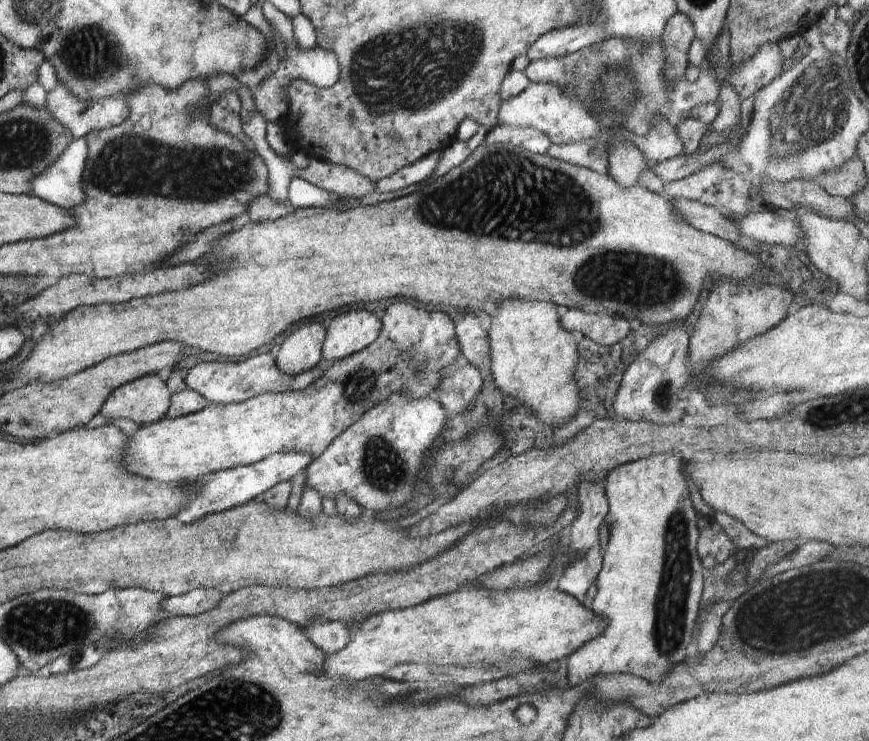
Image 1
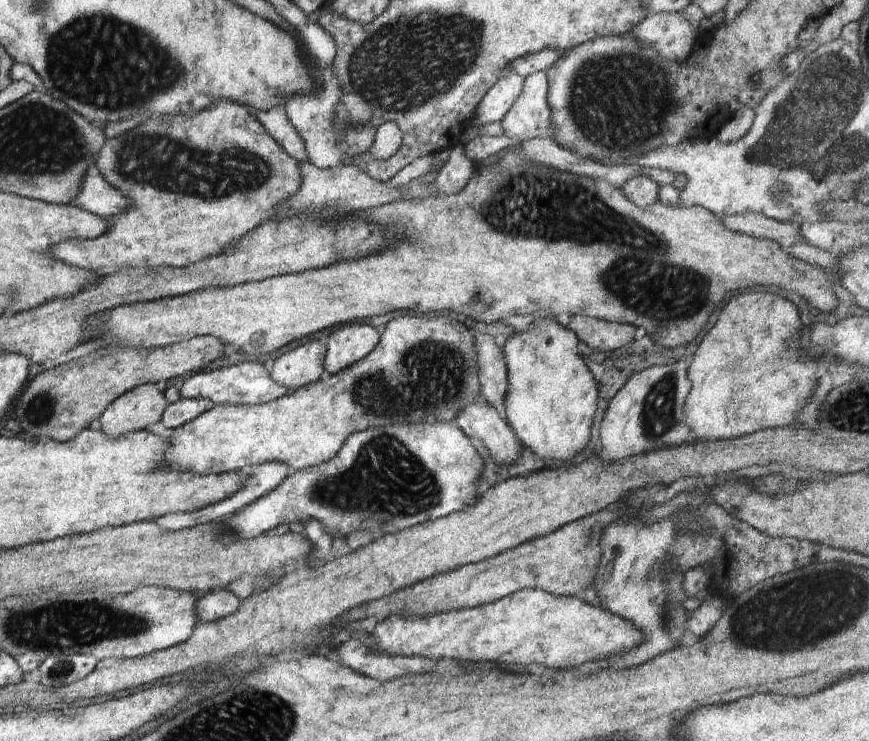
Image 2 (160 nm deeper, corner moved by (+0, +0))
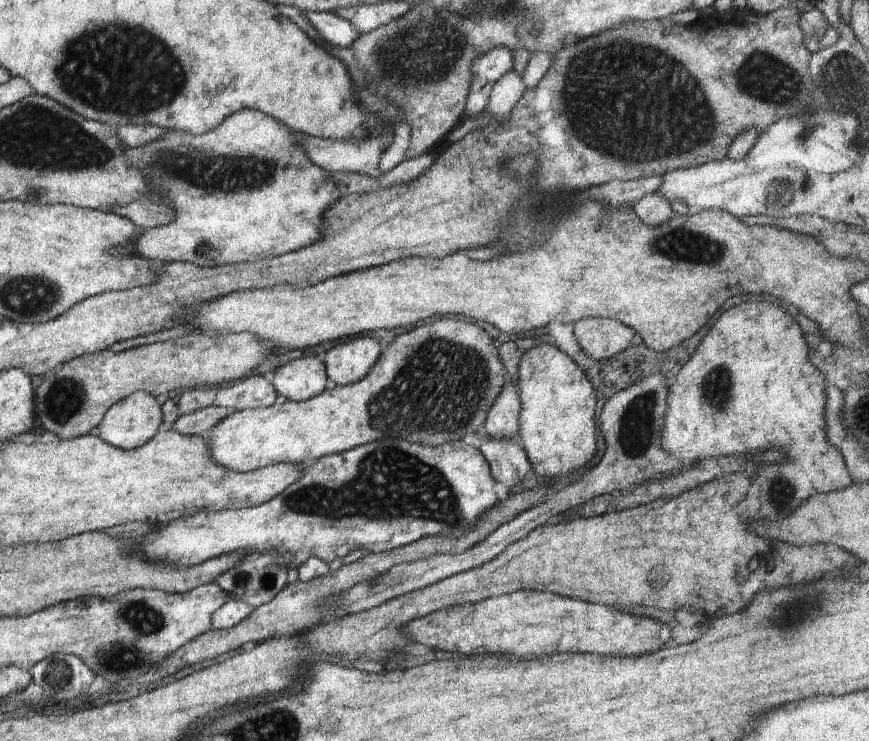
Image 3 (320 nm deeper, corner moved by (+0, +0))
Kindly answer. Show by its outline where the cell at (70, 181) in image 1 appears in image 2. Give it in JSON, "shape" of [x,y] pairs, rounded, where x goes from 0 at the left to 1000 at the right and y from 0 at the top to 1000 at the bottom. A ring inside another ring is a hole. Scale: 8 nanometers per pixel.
{"shape":[[[108,223],[100,229],[82,275],[123,296],[138,290],[148,278],[148,267],[128,252]]]}

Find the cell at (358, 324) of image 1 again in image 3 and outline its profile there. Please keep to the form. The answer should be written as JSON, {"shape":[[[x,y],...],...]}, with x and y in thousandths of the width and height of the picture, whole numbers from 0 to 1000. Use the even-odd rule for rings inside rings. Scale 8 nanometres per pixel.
{"shape":[[[426,453],[389,464],[375,475],[376,510],[389,522],[407,518],[425,503],[437,479],[437,463]]]}

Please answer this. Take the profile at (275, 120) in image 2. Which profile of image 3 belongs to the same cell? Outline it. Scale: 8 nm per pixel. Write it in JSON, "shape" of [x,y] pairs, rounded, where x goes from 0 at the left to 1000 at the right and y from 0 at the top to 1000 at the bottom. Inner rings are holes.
{"shape":[[[337,178],[337,182],[342,186],[342,196],[345,196],[351,202],[353,213],[368,227],[380,231],[381,233],[412,233],[430,240],[442,239],[443,235],[445,235],[445,232],[437,229],[435,221],[437,221],[437,211],[440,211],[442,202],[446,200],[449,189],[451,189],[451,182],[446,179],[441,179],[437,185],[430,185],[409,193],[360,185],[343,178]]]}

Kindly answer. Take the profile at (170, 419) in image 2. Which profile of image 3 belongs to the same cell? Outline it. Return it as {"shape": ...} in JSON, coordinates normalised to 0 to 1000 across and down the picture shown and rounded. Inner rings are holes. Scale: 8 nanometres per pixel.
{"shape":[[[239,549],[230,552],[217,560],[209,560],[201,567],[198,578],[206,584],[221,588],[237,588],[242,586],[243,579],[257,568],[267,552],[258,549]]]}

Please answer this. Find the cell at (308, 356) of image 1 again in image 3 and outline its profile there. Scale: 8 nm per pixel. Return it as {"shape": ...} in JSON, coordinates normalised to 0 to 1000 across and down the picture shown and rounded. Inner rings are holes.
{"shape":[[[348,482],[323,494],[310,506],[313,521],[325,540],[357,540],[375,526],[377,516],[373,490],[366,482]]]}

